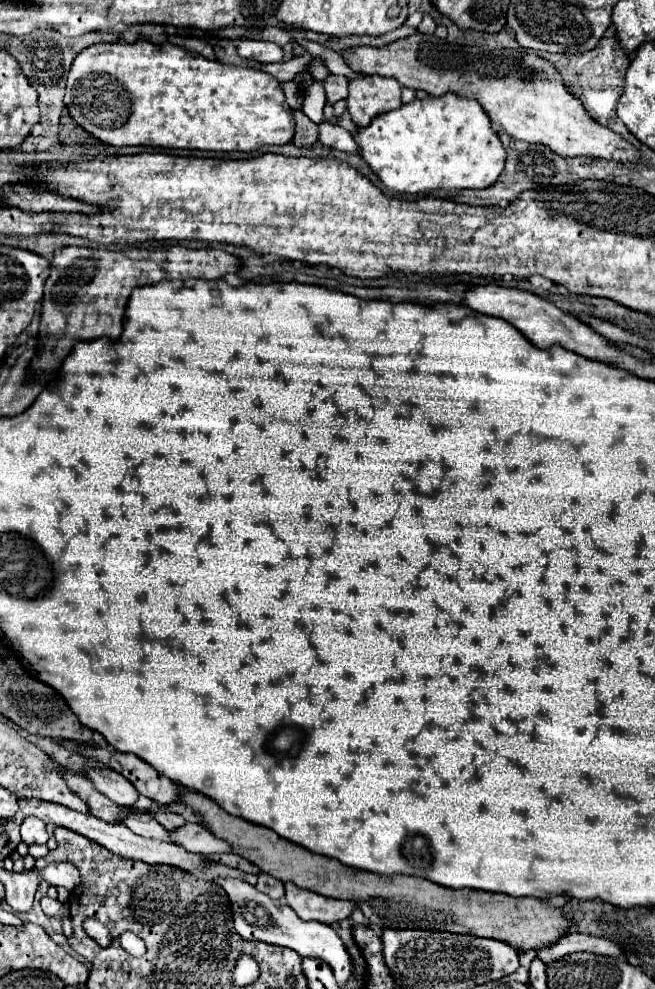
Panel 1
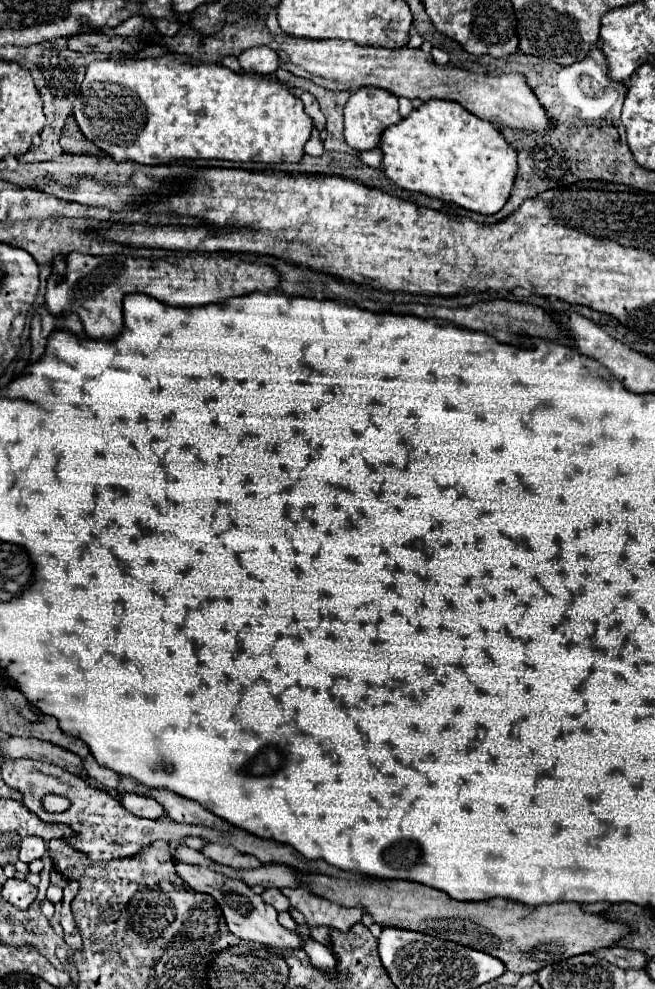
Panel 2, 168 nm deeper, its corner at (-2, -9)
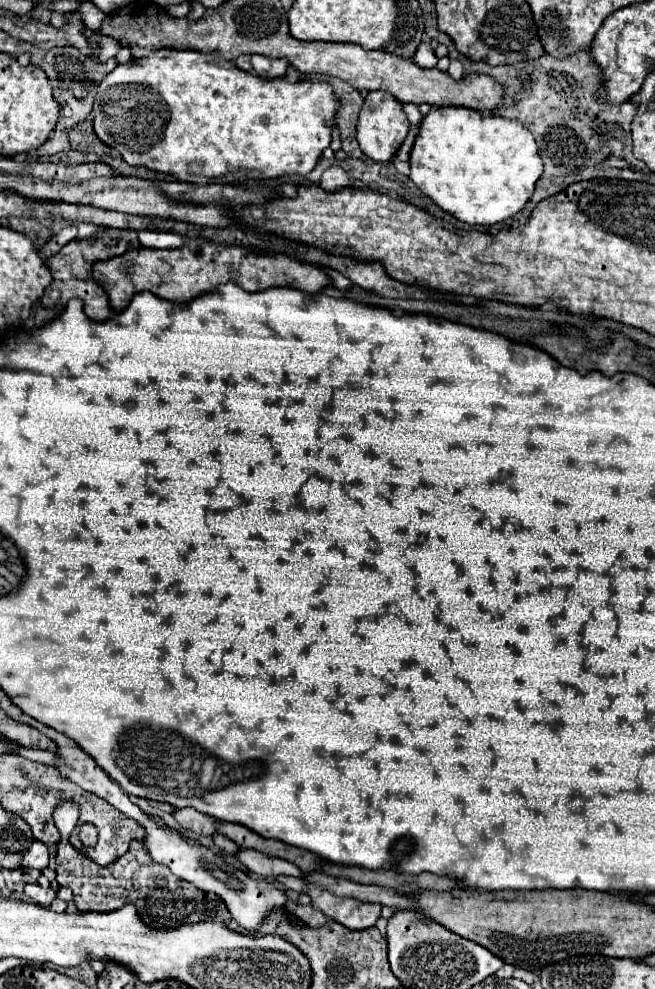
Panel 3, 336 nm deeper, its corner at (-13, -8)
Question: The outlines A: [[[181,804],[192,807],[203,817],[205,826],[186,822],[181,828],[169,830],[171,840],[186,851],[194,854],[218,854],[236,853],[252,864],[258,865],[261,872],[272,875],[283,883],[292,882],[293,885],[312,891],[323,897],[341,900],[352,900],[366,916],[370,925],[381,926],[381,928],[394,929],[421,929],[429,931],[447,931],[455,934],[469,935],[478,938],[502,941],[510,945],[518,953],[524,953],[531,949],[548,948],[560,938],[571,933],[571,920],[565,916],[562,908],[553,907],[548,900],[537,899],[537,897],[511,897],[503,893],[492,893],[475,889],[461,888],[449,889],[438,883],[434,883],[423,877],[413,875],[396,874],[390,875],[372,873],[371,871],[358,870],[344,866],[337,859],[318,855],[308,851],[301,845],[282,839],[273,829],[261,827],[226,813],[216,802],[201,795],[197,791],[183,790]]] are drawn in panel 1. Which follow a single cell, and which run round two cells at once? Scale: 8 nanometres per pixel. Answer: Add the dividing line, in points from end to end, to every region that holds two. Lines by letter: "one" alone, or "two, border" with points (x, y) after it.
A: two, border (205, 825), (212, 833), (223, 838), (233, 851)

